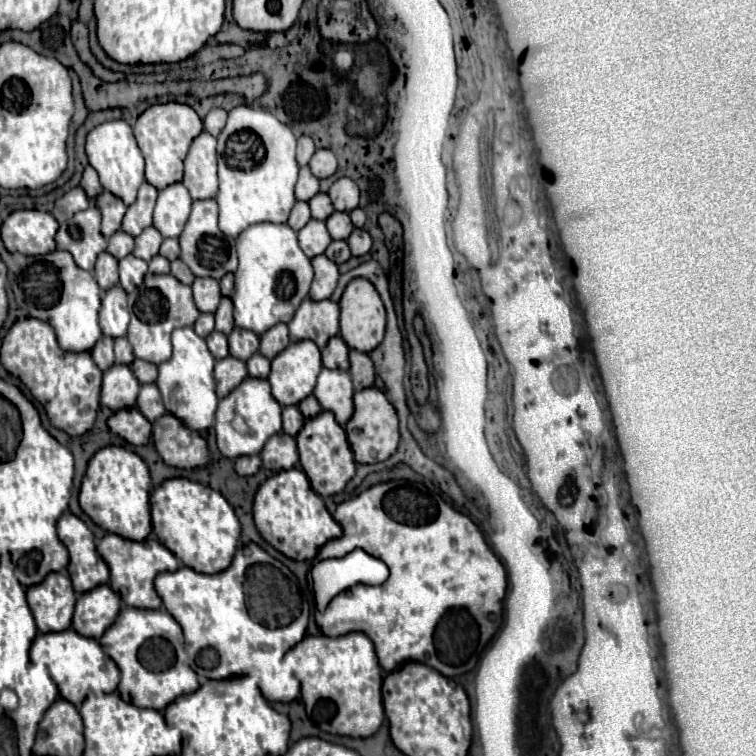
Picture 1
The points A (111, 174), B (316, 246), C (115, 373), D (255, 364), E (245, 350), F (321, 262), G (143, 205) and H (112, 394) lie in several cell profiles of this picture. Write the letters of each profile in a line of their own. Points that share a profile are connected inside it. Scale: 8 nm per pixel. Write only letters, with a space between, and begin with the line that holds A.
A
B
C H
D
E
F
G

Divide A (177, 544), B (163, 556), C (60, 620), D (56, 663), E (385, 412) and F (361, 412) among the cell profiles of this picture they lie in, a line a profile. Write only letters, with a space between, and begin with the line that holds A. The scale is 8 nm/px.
A
B
C
D
E F

